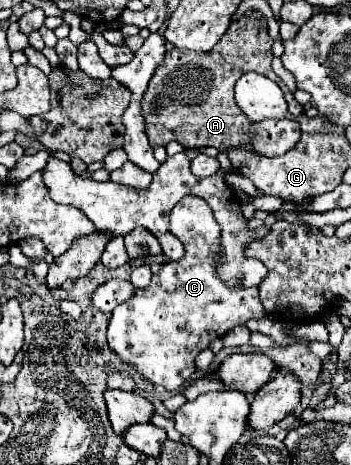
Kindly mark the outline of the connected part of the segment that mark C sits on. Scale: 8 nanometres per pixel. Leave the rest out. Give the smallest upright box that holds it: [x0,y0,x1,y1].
[107,195,265,391]

